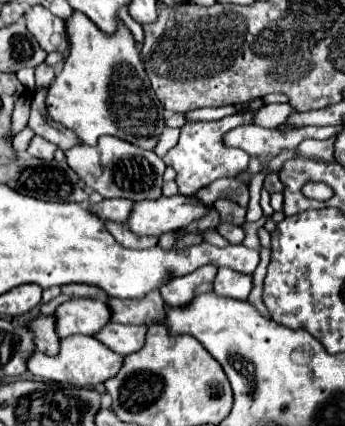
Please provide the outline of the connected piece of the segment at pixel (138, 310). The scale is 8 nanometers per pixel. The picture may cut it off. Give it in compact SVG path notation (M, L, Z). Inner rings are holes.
M152 291L148 297L138 301L118 301L108 299L112 309L112 321L132 323L132 325L156 325L166 319L166 303L160 291Z

